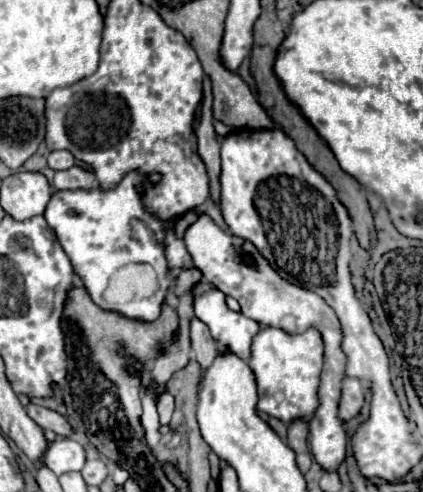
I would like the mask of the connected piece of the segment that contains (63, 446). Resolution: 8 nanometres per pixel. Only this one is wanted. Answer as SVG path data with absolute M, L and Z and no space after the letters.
M68 437L62 441L54 441L44 453L44 465L56 475L68 471L80 471L84 467L84 461L86 461L84 447Z

